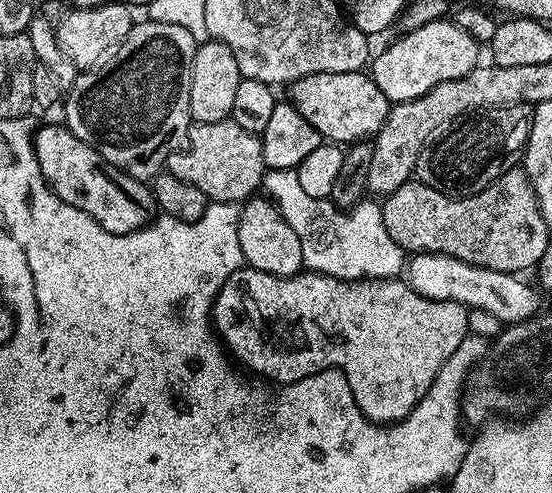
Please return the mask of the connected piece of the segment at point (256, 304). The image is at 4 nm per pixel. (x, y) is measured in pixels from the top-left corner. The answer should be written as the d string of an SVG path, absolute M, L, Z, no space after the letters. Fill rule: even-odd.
M243 268L232 272L232 276L228 276L225 284L218 289L218 295L214 298L212 325L235 363L241 364L243 362L244 365L251 366L256 373L263 374L264 377L278 382L277 384L304 380L321 370L340 368L350 381L352 396L354 397L353 402L362 410L363 416L369 418L371 422L393 424L407 418L412 412L412 408L416 408L416 404L420 404L420 400L426 395L428 388L432 388L440 368L444 368L448 356L452 356L452 352L456 352L456 348L460 348L460 344L468 337L468 331L471 329L471 327L469 328L469 316L471 317L467 307L461 306L459 302L432 300L428 296L420 296L420 292L412 289L409 282L401 277L342 281L328 274L299 272L287 278L281 278L280 276L272 276L268 272Z

